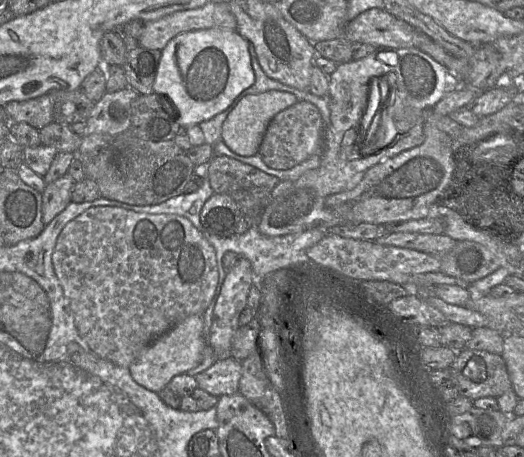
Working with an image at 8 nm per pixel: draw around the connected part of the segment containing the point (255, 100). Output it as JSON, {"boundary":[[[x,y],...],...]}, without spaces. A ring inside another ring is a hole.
{"boundary":[[[269,90],[259,94],[244,96],[226,117],[222,125],[221,141],[231,151],[240,156],[256,155],[265,131],[273,117],[297,102],[297,98],[292,93],[278,90]]]}

